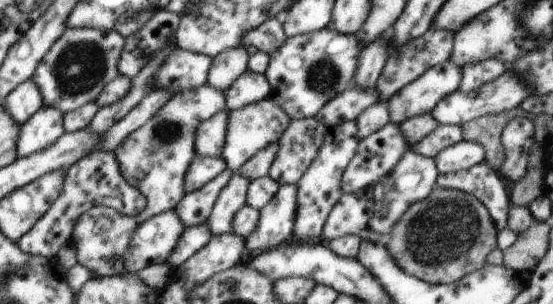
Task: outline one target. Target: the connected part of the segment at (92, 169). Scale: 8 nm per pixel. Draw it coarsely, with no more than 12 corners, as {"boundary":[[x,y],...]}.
{"boundary":[[95,150],[67,170],[62,195],[17,245],[55,257],[93,206],[140,214],[147,201]]}

